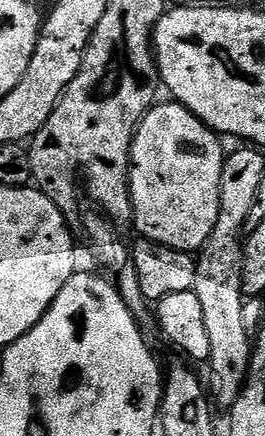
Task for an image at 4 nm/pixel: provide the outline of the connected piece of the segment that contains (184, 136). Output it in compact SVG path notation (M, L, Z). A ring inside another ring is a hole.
M178 103L152 105L131 144L131 206L140 238L194 254L211 237L219 214L225 148L220 134Z

